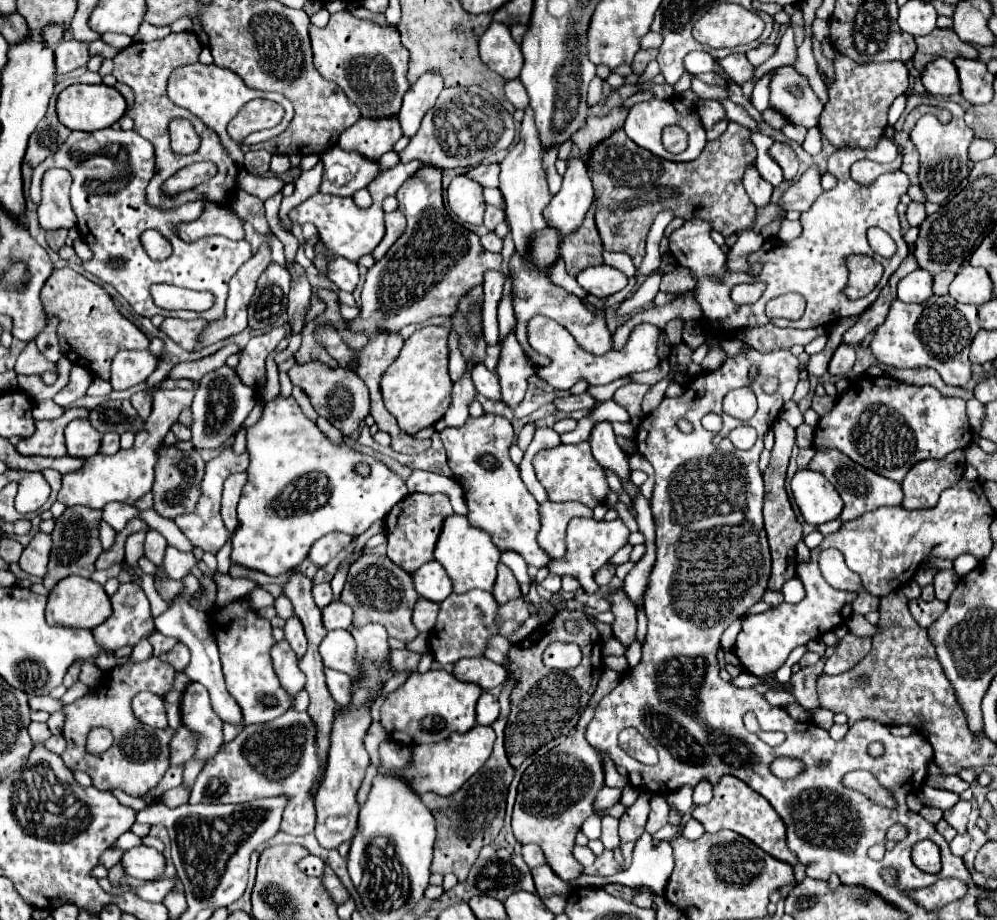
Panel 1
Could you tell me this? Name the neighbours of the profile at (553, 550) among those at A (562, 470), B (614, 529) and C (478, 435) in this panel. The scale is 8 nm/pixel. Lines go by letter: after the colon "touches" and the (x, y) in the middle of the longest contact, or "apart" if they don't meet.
A: touches (571, 500)
B: touches (565, 534)
C: touches (538, 533)

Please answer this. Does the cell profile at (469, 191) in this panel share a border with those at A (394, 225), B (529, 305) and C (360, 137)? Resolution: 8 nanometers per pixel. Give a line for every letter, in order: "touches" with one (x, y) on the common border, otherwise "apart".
A: apart
B: apart
C: apart

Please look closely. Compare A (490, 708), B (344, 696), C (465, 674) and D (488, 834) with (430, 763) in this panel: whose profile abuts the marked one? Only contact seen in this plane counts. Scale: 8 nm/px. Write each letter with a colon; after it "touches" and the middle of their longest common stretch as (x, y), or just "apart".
A: touches (483, 724)
B: apart
C: apart
D: touches (472, 775)

